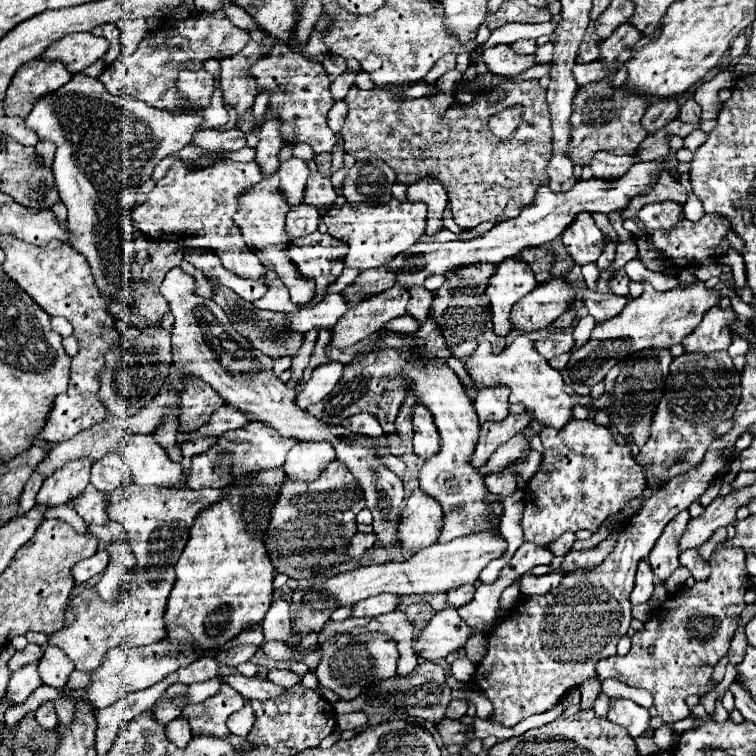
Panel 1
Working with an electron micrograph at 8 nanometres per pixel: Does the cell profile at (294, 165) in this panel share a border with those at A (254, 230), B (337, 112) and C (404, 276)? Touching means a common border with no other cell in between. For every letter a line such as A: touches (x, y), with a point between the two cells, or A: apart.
A: touches (279, 191)
B: apart
C: apart

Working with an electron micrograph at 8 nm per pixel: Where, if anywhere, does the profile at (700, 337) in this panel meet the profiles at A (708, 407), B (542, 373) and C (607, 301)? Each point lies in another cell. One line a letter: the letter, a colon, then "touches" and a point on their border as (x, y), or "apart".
A: touches (705, 352)
B: apart
C: apart

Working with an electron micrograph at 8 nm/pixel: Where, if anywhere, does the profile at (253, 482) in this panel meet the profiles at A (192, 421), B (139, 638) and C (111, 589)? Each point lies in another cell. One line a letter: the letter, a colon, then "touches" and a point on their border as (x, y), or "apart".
A: apart
B: touches (180, 555)
C: apart

